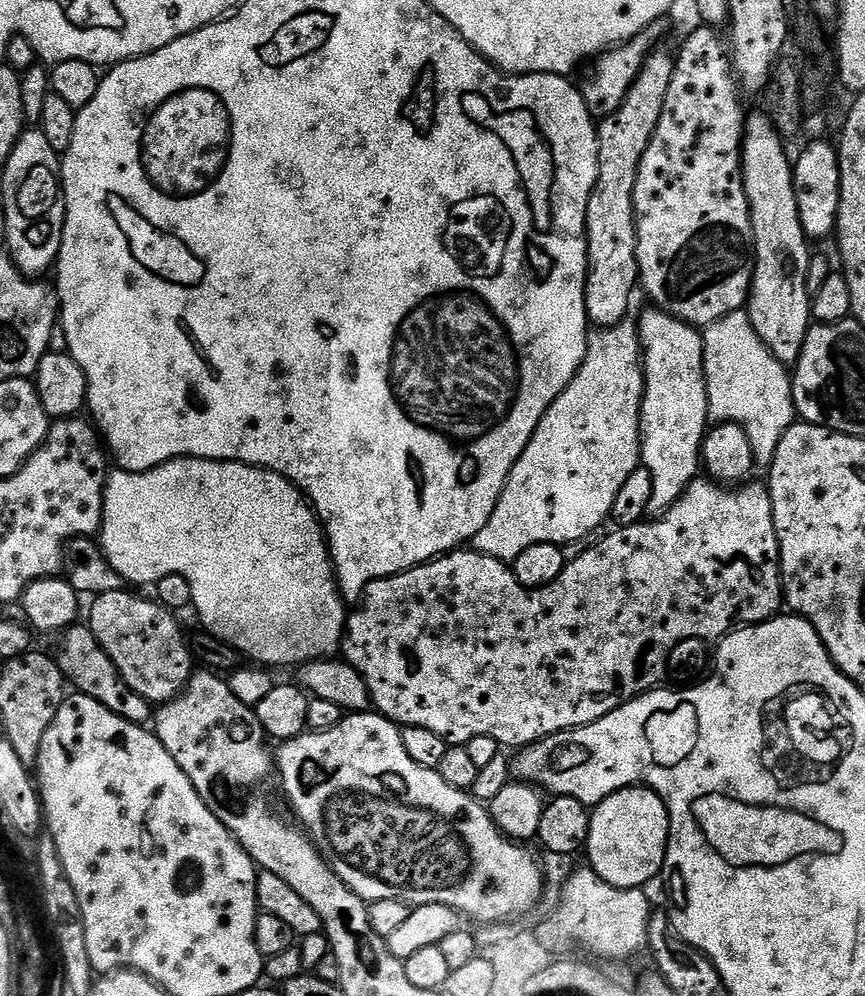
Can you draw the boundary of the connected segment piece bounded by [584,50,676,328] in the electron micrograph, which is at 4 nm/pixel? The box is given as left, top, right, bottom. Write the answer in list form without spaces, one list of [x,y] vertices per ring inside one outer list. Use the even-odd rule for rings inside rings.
[[[670,51],[649,52],[636,81],[630,86],[623,104],[610,118],[599,121],[596,129],[598,138],[598,178],[586,206],[584,227],[588,237],[588,277],[584,280],[584,297],[589,325],[596,328],[609,328],[622,322],[629,315],[628,307],[632,304],[632,287],[638,284],[636,270],[636,215],[634,214],[634,182],[638,178],[638,166],[650,138],[662,118],[662,102],[666,102],[666,90],[670,90],[670,78],[676,65],[675,55]]]

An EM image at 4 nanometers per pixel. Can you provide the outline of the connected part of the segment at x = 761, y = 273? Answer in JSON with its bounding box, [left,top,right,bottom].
[740,110,810,366]

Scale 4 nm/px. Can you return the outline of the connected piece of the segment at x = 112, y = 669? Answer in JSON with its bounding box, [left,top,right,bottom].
[58,622,153,725]

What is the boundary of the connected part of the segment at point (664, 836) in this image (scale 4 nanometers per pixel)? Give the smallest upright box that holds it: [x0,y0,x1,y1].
[587,786,668,888]

